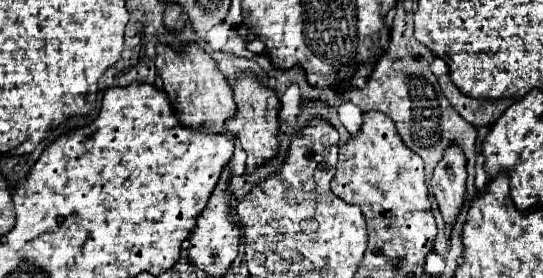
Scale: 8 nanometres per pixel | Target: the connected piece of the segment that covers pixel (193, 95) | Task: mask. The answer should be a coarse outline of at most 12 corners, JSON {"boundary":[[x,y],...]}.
{"boundary":[[157,46],[157,72],[179,122],[225,134],[229,82],[199,46]]}

